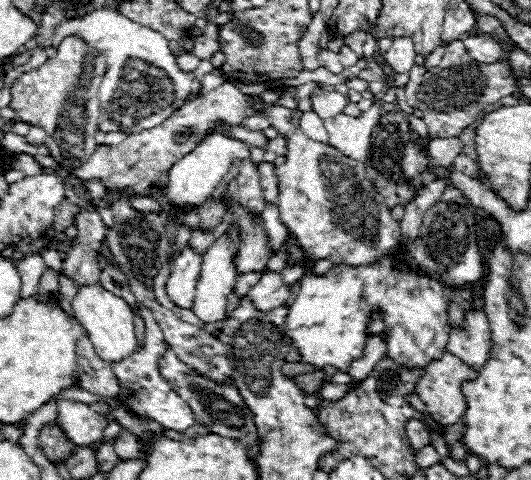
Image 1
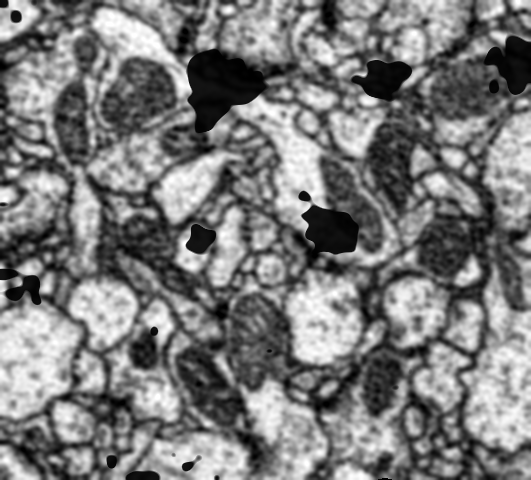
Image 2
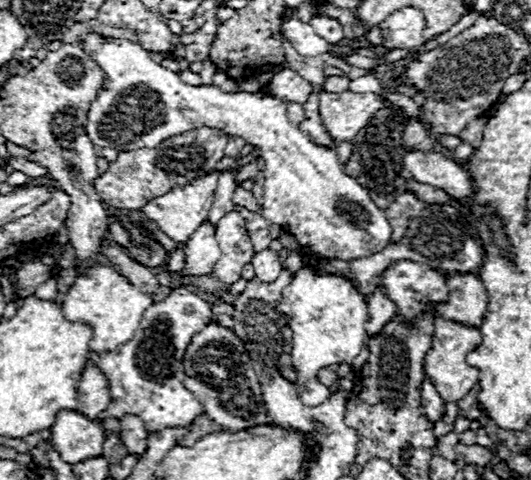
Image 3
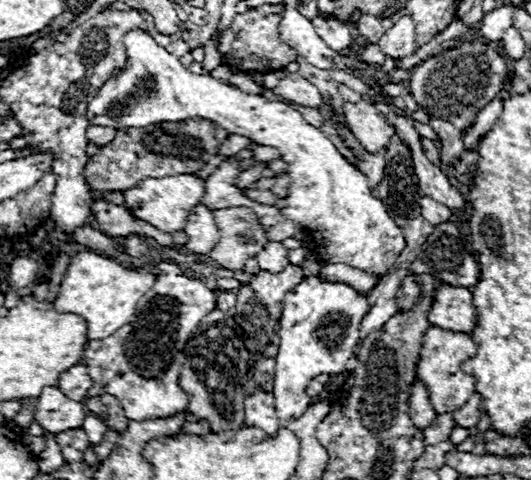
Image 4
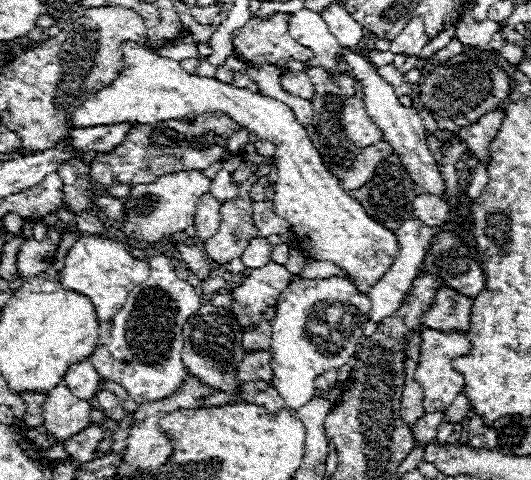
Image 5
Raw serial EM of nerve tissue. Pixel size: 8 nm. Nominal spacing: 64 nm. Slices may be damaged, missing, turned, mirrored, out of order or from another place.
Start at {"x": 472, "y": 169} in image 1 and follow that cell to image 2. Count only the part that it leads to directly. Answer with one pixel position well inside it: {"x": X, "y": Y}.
{"x": 471, "y": 173}

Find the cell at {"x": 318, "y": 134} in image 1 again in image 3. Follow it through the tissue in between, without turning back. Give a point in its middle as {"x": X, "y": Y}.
{"x": 295, "y": 112}

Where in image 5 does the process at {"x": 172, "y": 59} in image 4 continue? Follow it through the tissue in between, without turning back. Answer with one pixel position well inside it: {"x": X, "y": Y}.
{"x": 335, "y": 228}

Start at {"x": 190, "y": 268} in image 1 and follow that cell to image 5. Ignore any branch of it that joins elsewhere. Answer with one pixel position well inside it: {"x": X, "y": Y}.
{"x": 206, "y": 221}

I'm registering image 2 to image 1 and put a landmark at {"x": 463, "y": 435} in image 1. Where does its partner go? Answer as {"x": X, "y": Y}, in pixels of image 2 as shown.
{"x": 459, "y": 426}

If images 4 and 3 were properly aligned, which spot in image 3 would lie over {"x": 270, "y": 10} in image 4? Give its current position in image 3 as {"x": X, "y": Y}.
{"x": 263, "y": 6}

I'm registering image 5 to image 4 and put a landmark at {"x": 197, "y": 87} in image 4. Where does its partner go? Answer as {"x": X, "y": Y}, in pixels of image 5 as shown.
{"x": 204, "y": 86}

